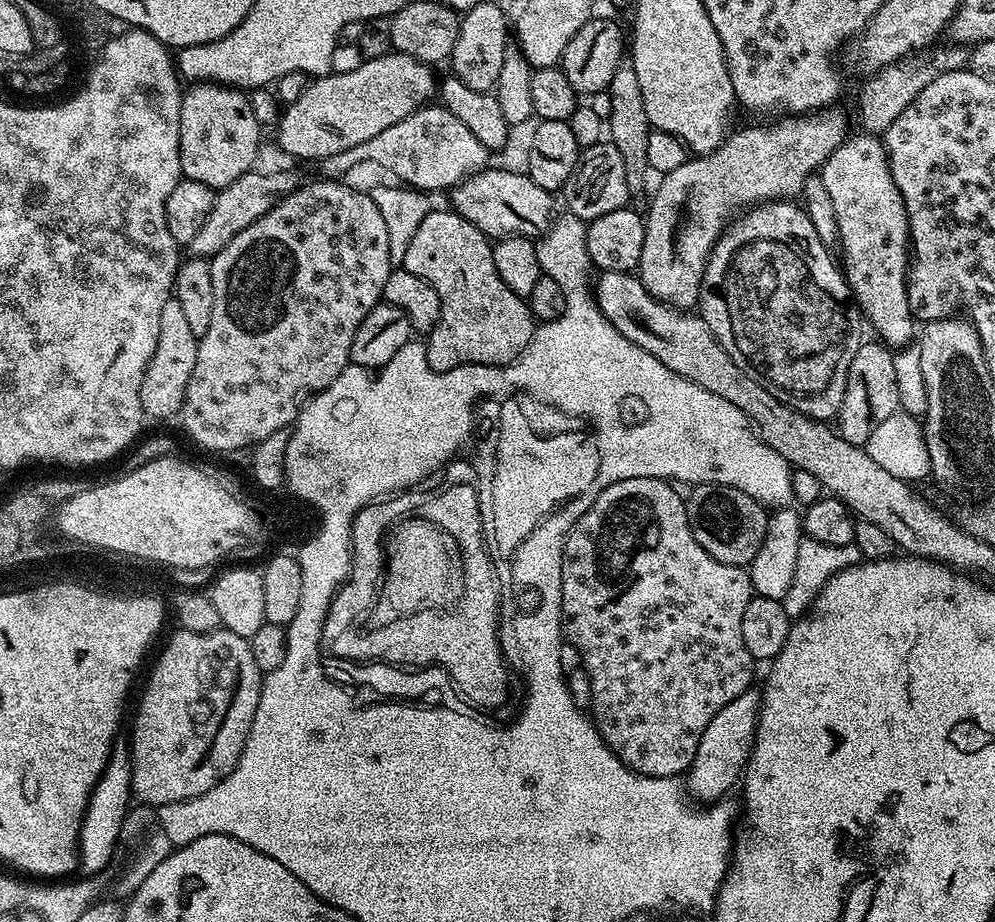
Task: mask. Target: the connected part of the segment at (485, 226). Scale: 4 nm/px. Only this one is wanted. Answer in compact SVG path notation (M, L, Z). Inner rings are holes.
M488 166L466 177L450 192L450 204L466 222L478 226L489 238L527 236L539 238L547 232L554 219L553 193L542 190L528 175L508 173L501 166Z

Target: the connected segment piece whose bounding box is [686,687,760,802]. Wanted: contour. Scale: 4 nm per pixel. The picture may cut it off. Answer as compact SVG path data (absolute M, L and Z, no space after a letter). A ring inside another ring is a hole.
M755 687L747 688L734 702L726 702L718 714L702 730L702 738L696 747L694 762L686 773L686 788L696 796L705 796L708 802L723 797L730 788L741 783L752 747L756 741L756 723L760 717L760 692Z

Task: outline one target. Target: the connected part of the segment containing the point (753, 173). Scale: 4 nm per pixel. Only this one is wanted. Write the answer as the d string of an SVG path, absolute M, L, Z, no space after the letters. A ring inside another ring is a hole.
M829 106L807 114L792 114L777 120L780 120L777 124L768 124L765 128L740 128L737 132L735 129L713 152L706 156L693 155L684 160L682 166L659 177L660 185L644 216L644 241L638 275L642 286L646 286L654 298L669 308L692 310L699 305L704 271L712 248L737 213L765 202L784 202L799 197L806 180L812 173L823 169L830 154L834 154L834 150L850 135L848 116L840 106Z

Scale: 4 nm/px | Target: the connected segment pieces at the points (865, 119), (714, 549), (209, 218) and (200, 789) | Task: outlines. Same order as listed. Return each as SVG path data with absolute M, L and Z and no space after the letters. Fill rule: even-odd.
M957 44L951 47L945 52L936 52L933 56L909 54L903 60L895 60L893 64L871 73L865 79L868 81L861 86L860 97L856 100L856 116L864 127L861 129L868 134L882 134L889 124L896 123L902 110L906 110L906 106L910 106L910 102L914 102L914 98L918 98L918 94L929 88L938 77L961 71L967 65L965 62L969 51Z
M697 484L686 499L688 521L694 538L718 562L727 564L751 565L753 558L766 538L769 513L763 504L742 494L742 490L725 484Z
M257 170L242 174L242 178L234 178L230 186L219 189L214 198L214 206L210 206L210 214L206 214L206 222L198 229L198 234L194 234L190 245L191 255L196 258L211 258L219 254L250 222L262 218L276 205L277 200L284 196L289 196L298 187L295 171L276 172L274 174L262 173Z
M185 628L164 644L136 708L136 721L130 729L132 751L132 791L137 801L148 806L173 804L206 794L218 782L234 770L250 726L254 722L254 710L258 710L258 698L262 674L245 637L217 630L191 632Z

